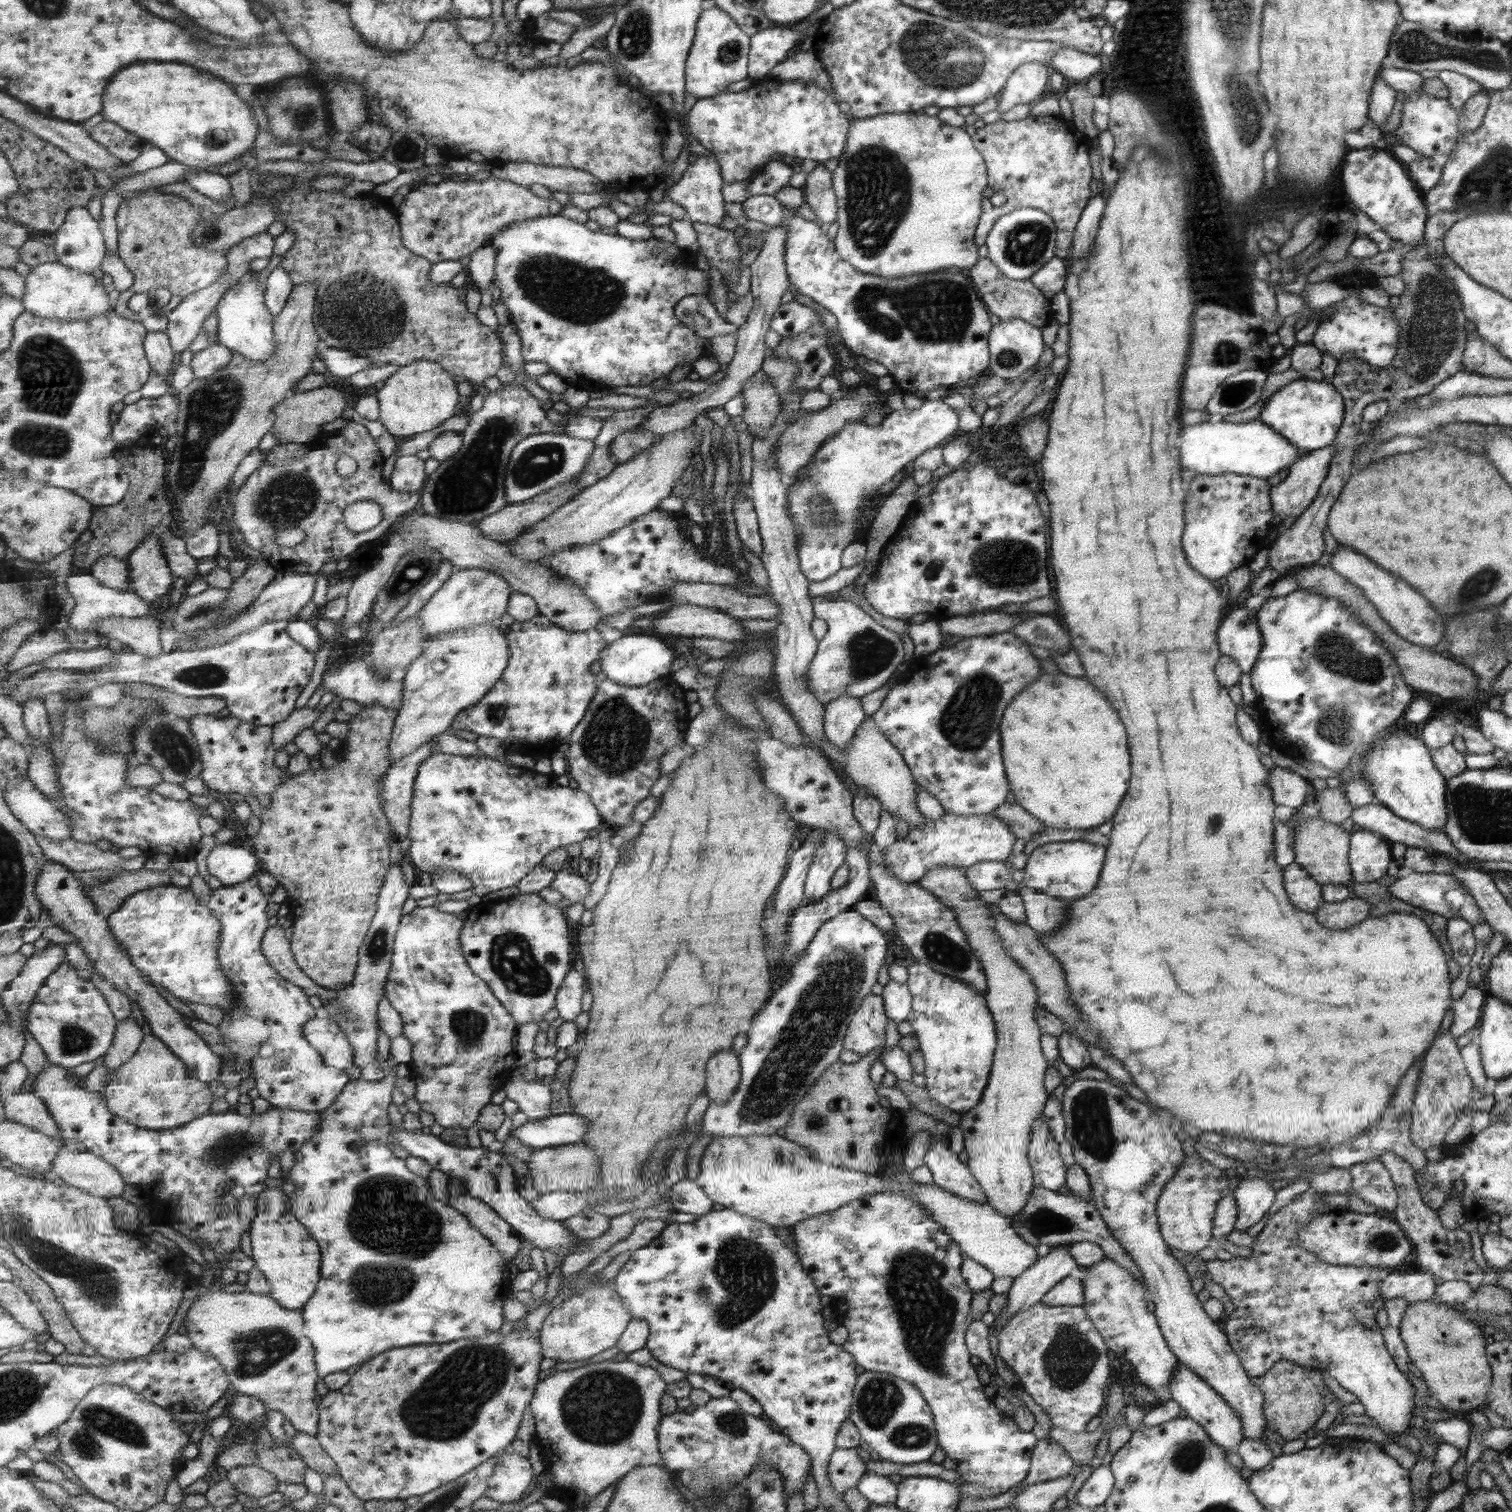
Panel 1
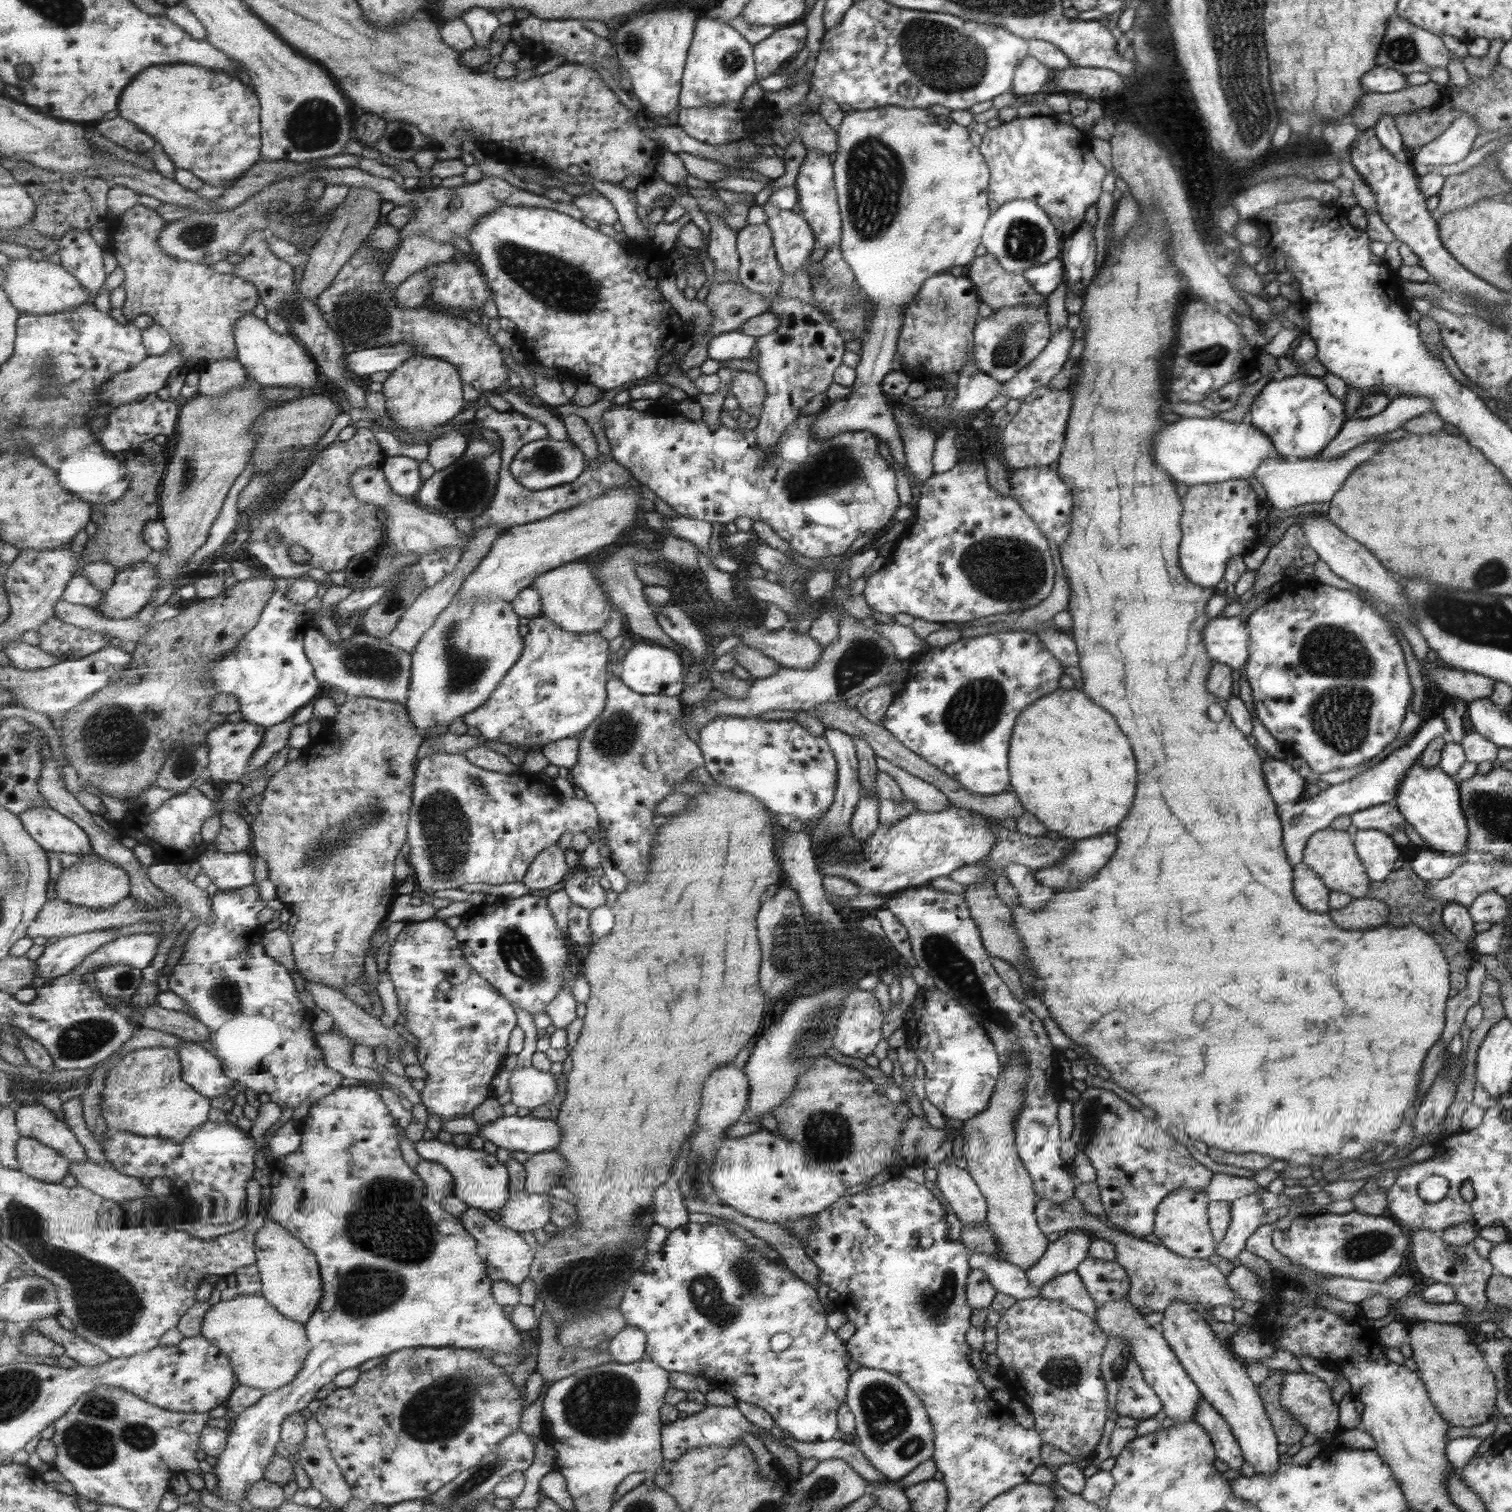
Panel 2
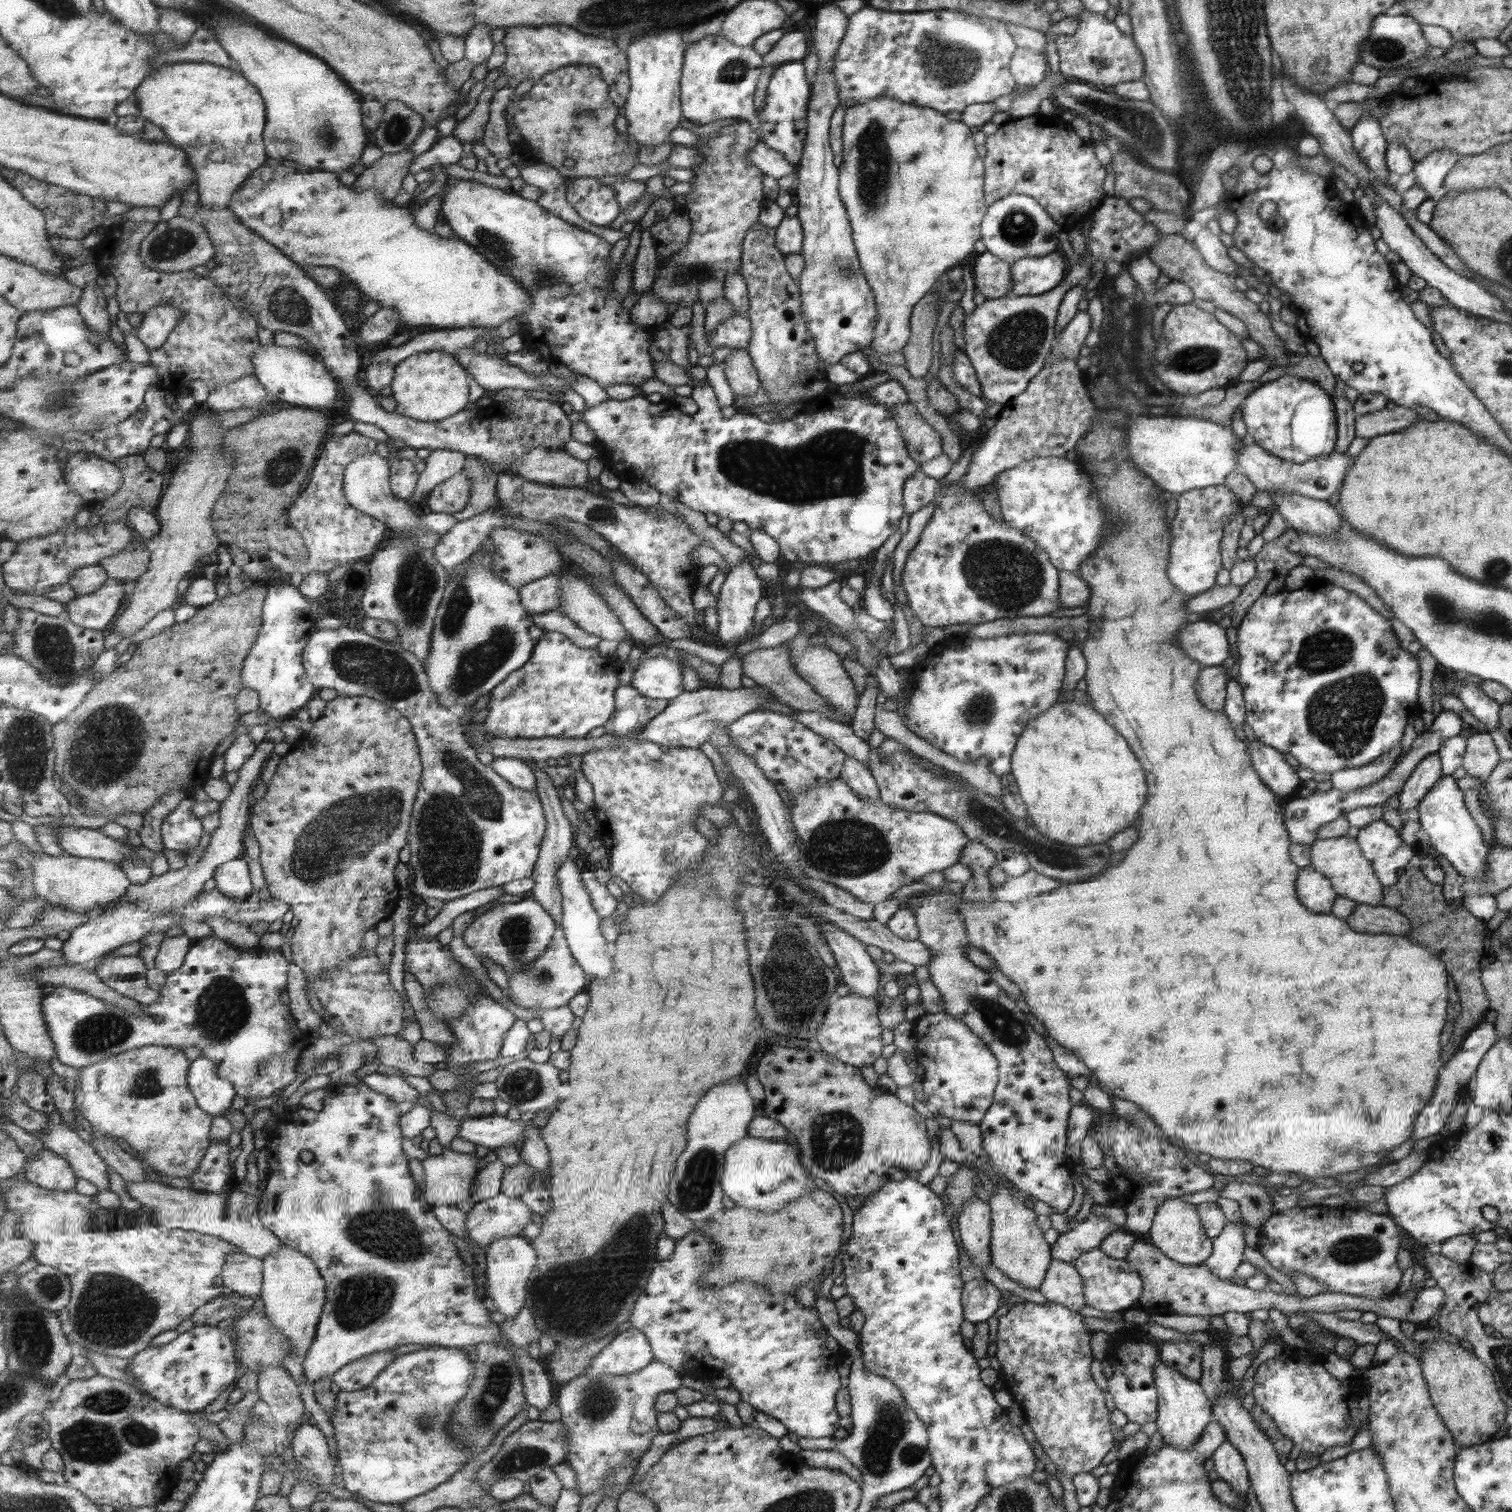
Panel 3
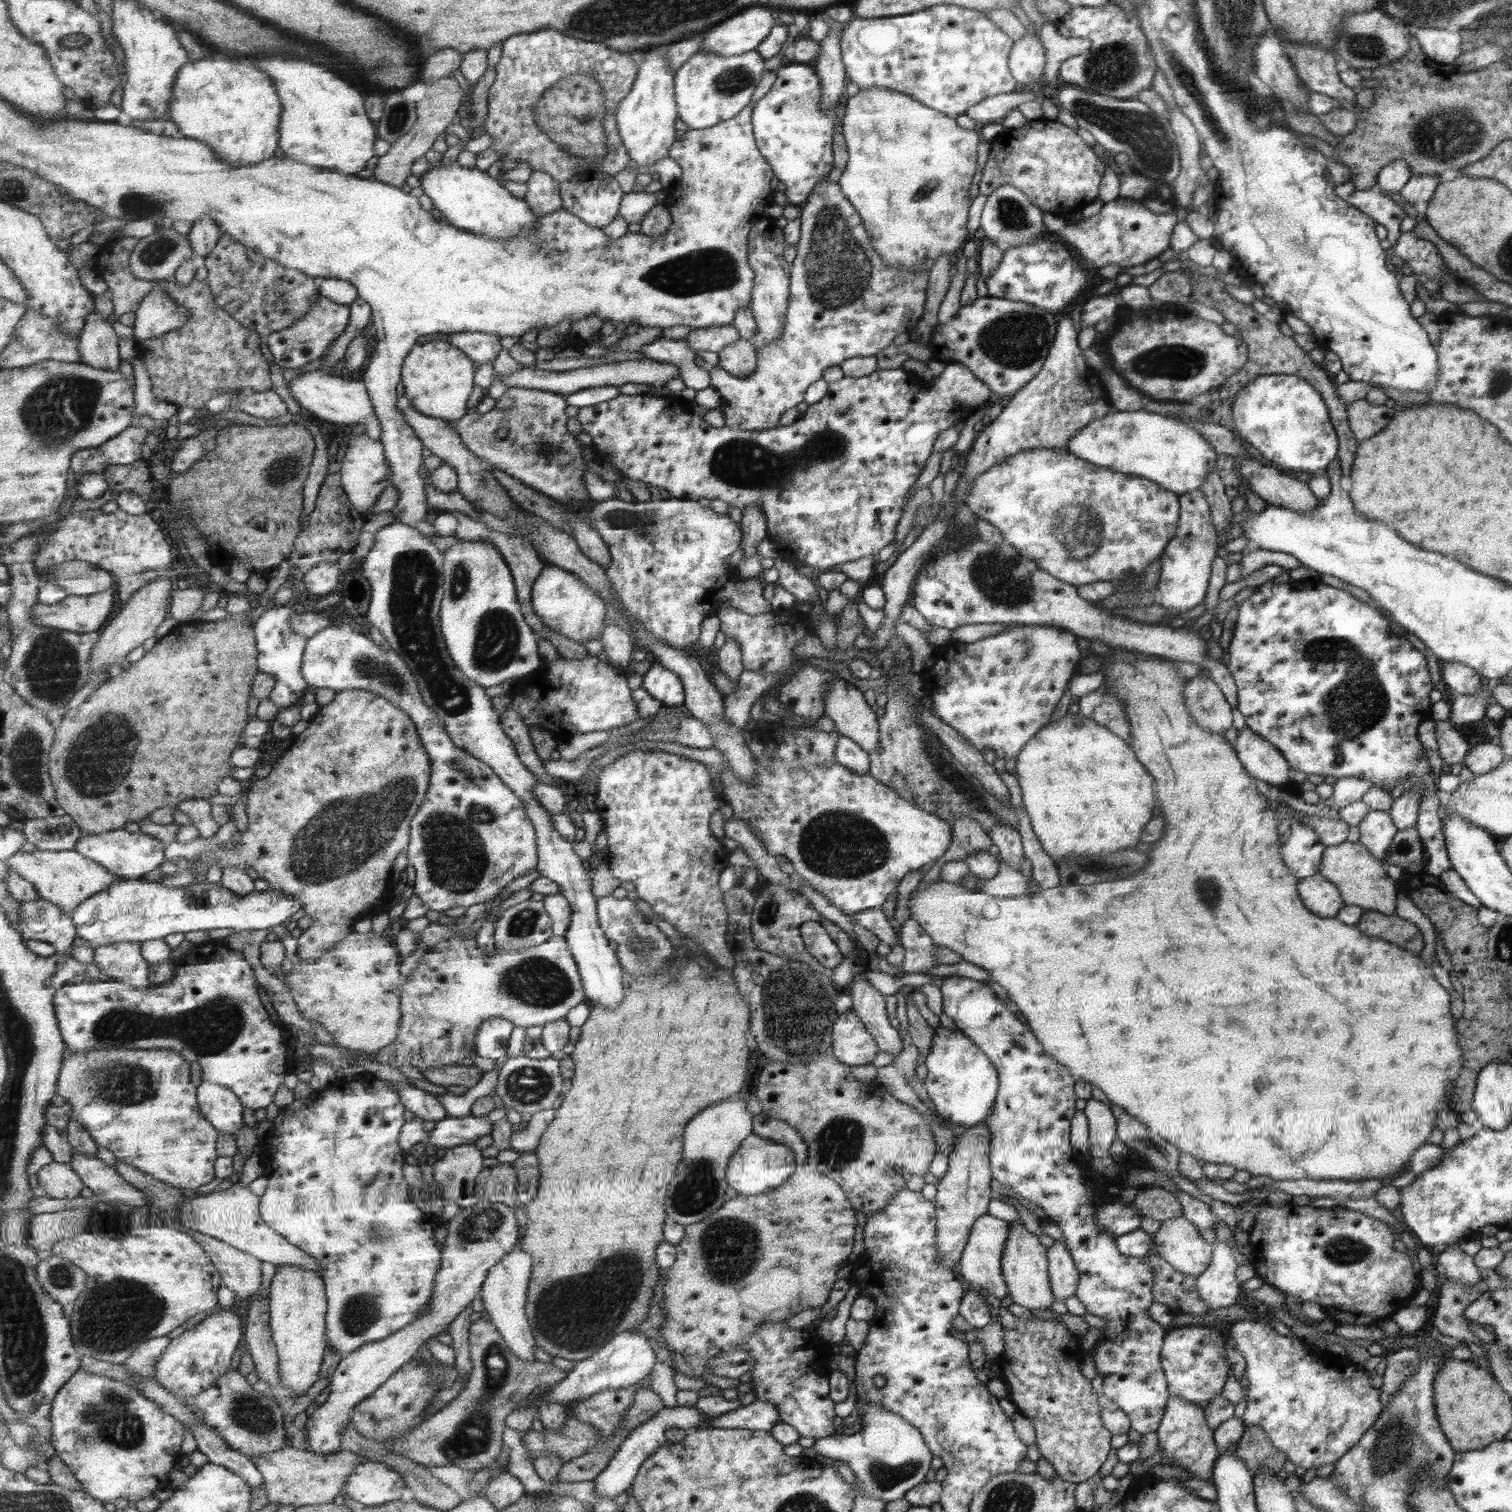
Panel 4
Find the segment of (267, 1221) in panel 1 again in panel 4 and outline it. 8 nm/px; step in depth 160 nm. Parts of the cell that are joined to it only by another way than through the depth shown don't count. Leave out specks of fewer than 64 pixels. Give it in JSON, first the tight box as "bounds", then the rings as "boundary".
{"bounds":[269,1265,328,1398],"boundary":[[[277,1265],[270,1284],[269,1300],[274,1342],[279,1350],[279,1372],[283,1384],[295,1392],[295,1398],[305,1395],[319,1380],[326,1358],[328,1294],[326,1282],[314,1270],[295,1265]]]}

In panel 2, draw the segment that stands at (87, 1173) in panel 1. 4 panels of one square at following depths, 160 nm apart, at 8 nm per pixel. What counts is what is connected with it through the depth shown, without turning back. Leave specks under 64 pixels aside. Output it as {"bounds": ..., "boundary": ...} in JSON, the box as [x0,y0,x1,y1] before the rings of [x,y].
{"bounds":[70,1159,149,1202],"boundary":[[[91,1159],[73,1161],[70,1174],[77,1184],[115,1202],[143,1200],[149,1196],[149,1187],[143,1185],[139,1178],[127,1176],[114,1167],[100,1166]]]}

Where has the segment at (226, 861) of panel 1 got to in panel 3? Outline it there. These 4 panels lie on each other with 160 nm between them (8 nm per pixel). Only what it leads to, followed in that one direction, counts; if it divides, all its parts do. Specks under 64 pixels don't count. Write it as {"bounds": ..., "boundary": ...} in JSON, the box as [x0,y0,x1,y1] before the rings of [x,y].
{"bounds":[215,857,255,900],"boundary":[[[245,857],[219,866],[215,872],[215,880],[216,888],[227,896],[245,900],[251,894],[255,894],[251,882],[251,870]]]}

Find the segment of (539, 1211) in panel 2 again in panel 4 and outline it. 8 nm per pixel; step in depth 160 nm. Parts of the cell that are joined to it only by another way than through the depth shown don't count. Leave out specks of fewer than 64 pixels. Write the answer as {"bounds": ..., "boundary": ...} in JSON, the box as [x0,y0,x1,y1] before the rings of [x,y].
{"bounds":[304,1201,522,1454],"boundary":[[[477,1201],[474,1205],[461,1209],[449,1220],[447,1239],[442,1246],[442,1269],[436,1278],[436,1292],[428,1314],[386,1340],[369,1342],[344,1358],[331,1378],[332,1388],[326,1402],[309,1413],[304,1429],[308,1432],[309,1451],[313,1454],[335,1454],[342,1450],[342,1430],[351,1424],[351,1413],[355,1405],[375,1394],[397,1370],[407,1365],[413,1356],[419,1355],[427,1340],[450,1328],[459,1313],[475,1300],[477,1294],[481,1294],[491,1268],[521,1242],[522,1230],[513,1207],[502,1202]]]}

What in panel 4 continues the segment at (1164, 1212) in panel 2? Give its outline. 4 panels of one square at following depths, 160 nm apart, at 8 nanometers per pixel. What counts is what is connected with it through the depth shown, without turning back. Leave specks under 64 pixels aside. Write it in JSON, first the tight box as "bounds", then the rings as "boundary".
{"bounds":[1151,1214,1211,1277],"boundary":[[[1183,1214],[1161,1221],[1151,1238],[1152,1252],[1183,1274],[1196,1277],[1211,1262],[1211,1246]]]}

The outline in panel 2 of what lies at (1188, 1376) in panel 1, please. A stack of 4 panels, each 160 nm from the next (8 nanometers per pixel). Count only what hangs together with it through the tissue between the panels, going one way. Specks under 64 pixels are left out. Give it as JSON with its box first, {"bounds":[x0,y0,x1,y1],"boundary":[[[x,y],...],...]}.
{"bounds":[1192,1397,1244,1472],"boundary":[[[1202,1397],[1196,1404],[1192,1421],[1199,1423],[1199,1426],[1202,1426],[1203,1430],[1210,1435],[1211,1442],[1215,1447],[1215,1456],[1226,1464],[1228,1470],[1240,1472],[1244,1460],[1241,1447],[1232,1434],[1231,1426]]]}

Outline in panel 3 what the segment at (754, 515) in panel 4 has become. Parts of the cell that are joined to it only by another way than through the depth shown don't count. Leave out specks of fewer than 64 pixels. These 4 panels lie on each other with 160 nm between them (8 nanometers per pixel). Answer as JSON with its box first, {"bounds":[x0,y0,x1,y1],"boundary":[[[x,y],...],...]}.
{"bounds":[715,553,766,642],"boundary":[[[746,553],[746,560],[736,564],[725,576],[719,593],[717,594],[715,610],[717,613],[716,635],[721,642],[738,642],[747,640],[753,631],[751,626],[751,617],[755,612],[755,604],[761,600],[763,586],[766,584],[761,580],[754,571],[754,566],[748,561],[749,554]]]}

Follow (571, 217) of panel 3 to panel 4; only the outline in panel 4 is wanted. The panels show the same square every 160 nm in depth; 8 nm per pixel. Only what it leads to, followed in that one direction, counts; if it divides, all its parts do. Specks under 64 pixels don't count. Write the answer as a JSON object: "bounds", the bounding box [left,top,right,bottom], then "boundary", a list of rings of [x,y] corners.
{"bounds":[523,170,564,217],"boundary":[[[534,170],[525,183],[529,186],[529,192],[523,199],[537,216],[541,217],[564,208],[560,183],[545,171]]]}

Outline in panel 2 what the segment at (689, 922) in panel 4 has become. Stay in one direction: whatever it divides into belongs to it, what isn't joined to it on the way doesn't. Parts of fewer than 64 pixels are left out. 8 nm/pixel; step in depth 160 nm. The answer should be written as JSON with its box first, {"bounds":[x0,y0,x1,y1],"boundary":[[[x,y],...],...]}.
{"bounds":[572,676,704,884],"boundary":[[[619,676],[607,683],[607,702],[603,712],[583,732],[579,739],[579,760],[572,768],[573,785],[584,791],[586,799],[598,808],[601,826],[605,828],[612,861],[628,882],[641,884],[651,868],[651,846],[655,846],[658,827],[653,824],[654,806],[675,783],[685,780],[687,773],[697,766],[704,766],[701,751],[691,741],[680,725],[682,705],[679,696],[639,694],[631,690]]]}

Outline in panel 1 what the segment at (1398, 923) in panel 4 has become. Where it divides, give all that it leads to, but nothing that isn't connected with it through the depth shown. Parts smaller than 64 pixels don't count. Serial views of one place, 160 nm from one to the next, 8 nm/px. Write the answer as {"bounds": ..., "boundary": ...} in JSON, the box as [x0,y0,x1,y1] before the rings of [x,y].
{"bounds":[1313,896,1369,928],"boundary":[[[1350,896],[1343,902],[1329,904],[1323,901],[1313,917],[1325,928],[1347,928],[1357,924],[1357,920],[1369,916],[1369,905],[1355,896]]]}

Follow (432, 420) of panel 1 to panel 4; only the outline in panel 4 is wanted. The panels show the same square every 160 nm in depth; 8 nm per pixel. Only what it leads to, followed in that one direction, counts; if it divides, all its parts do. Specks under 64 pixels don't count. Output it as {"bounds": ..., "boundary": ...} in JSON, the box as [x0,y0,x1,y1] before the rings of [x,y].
{"bounds":[402,341,477,422],"boundary":[[[429,341],[411,349],[402,370],[405,396],[413,407],[427,416],[459,422],[469,412],[467,402],[475,388],[477,370],[471,358],[462,350],[446,341]]]}

